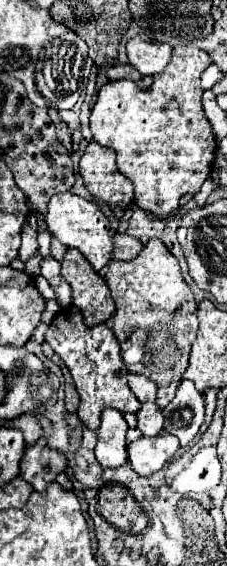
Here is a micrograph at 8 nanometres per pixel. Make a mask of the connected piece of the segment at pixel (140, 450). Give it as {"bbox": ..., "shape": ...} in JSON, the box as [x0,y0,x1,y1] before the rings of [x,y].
{"bbox":[127,434,179,476],"shape":[[[157,434],[153,438],[143,436],[141,440],[129,444],[127,456],[131,468],[139,476],[151,476],[163,468],[179,450],[179,440],[171,434]]]}

